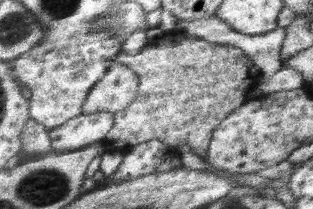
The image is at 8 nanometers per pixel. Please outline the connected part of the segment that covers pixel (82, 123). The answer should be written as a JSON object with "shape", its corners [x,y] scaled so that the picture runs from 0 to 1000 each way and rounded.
{"shape":[[[351,536],[259,545],[214,589],[157,612],[163,708],[176,722],[243,722],[300,699],[342,660],[342,641],[367,603],[367,555]]]}

